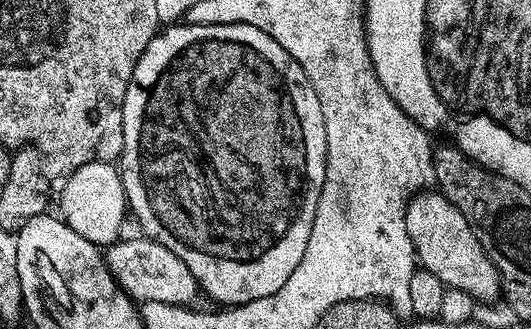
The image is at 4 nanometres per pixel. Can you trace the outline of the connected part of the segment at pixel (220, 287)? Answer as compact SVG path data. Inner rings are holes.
M177 21L165 26L163 30L152 38L150 45L146 45L142 57L138 57L132 80L126 89L126 97L124 98L124 151L120 154L118 160L118 170L120 178L124 180L124 198L128 200L131 214L136 214L136 219L140 222L141 229L144 230L141 232L147 238L154 240L155 243L161 243L166 249L170 249L170 253L174 253L174 257L178 257L182 261L182 265L186 265L186 269L190 269L190 273L194 273L197 288L203 294L205 291L208 295L216 295L220 305L239 305L254 301L258 297L270 297L274 293L278 293L278 289L282 289L282 285L286 285L286 277L290 277L290 273L294 273L294 269L298 269L298 261L302 261L302 257L306 253L306 241L310 241L310 233L316 216L316 206L320 200L320 193L326 184L326 168L328 166L328 146L326 145L326 129L324 128L324 118L322 117L322 105L314 93L312 83L308 80L308 75L303 72L298 61L292 59L290 53L286 49L282 49L282 45L260 29L235 21L229 21L229 23L188 22Z

